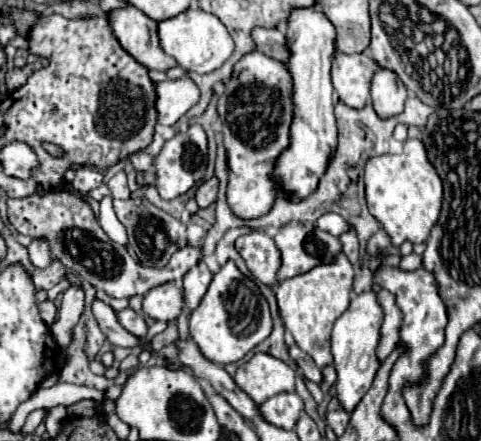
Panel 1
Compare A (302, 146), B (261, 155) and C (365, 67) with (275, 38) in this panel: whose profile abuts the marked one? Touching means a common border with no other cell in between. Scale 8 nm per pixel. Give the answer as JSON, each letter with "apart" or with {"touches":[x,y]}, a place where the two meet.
{"A":{"touches":[289,50]},"B":{"touches":[270,56]},"C":"apart"}

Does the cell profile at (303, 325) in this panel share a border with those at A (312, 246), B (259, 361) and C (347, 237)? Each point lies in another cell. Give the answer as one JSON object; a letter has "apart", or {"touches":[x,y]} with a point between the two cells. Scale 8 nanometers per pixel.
{"A":{"touches":[312,268]},"B":"apart","C":{"touches":[348,259]}}

